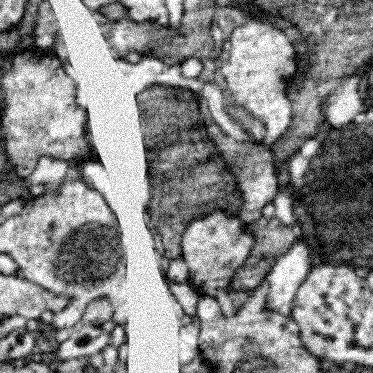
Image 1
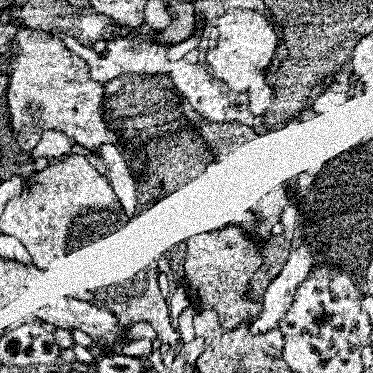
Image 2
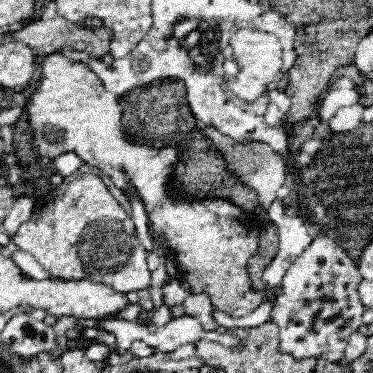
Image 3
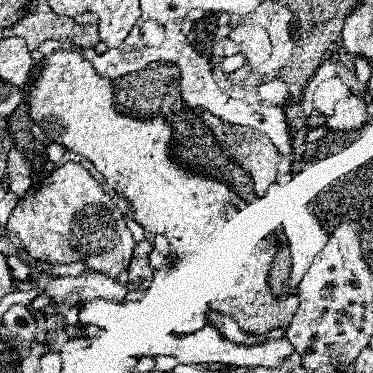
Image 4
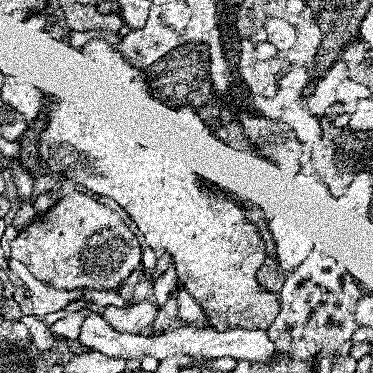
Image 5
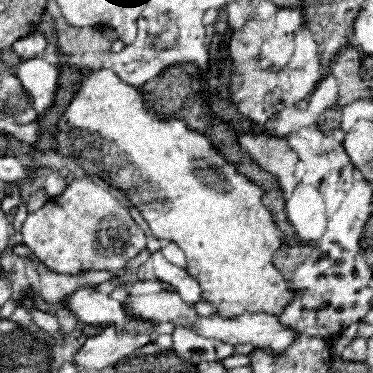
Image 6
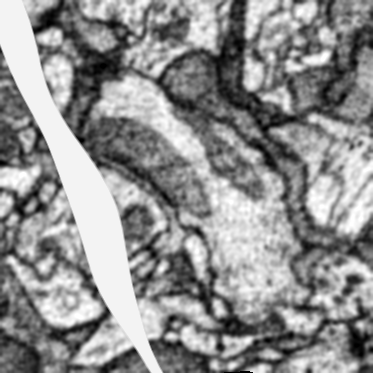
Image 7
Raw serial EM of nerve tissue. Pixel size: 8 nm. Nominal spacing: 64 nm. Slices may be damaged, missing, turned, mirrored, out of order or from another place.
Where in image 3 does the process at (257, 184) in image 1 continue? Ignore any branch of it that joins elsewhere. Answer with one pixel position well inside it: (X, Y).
(257, 165)

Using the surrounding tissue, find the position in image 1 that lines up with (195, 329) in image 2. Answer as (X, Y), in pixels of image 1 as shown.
(197, 309)

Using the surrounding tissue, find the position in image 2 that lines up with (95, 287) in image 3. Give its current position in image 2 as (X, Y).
(110, 312)

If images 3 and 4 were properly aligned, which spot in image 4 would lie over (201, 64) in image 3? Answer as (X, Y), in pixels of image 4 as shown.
(192, 55)

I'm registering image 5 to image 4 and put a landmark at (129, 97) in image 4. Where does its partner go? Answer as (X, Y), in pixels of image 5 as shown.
(155, 92)

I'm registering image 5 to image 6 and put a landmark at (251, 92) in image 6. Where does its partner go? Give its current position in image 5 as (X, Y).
(262, 71)

